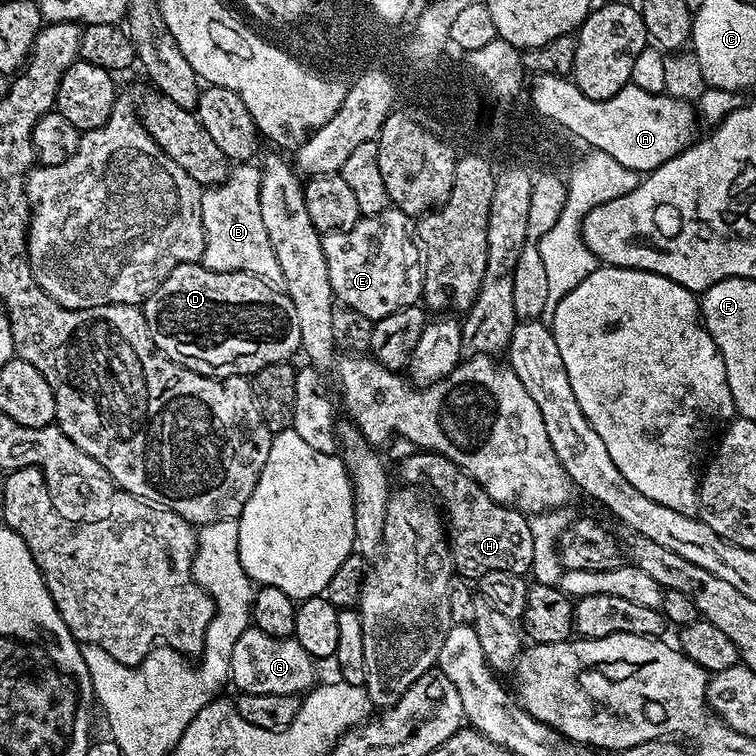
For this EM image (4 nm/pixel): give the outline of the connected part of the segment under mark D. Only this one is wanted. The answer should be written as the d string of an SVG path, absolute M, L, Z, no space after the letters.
M203 263L179 264L165 278L154 291L149 294L148 299L142 305L142 311L146 318L146 326L150 330L150 338L154 342L156 349L166 358L170 358L178 366L186 370L194 370L203 376L215 376L221 380L227 376L246 376L251 378L262 366L271 364L283 364L293 359L292 355L300 352L300 335L298 334L298 314L294 314L294 302L290 302L288 293L270 286L262 278L258 278L249 272L215 272L204 267Z

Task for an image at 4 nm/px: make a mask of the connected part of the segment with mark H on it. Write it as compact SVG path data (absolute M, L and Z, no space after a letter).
M413 451L413 456L404 460L408 472L424 472L428 464L440 463L436 472L444 476L440 480L440 492L444 495L446 524L450 529L452 563L455 571L460 572L469 581L479 581L481 576L490 574L490 570L506 570L510 574L527 577L534 562L534 534L529 517L516 508L494 502L490 494L474 478L462 472L457 464L442 459L437 452Z

